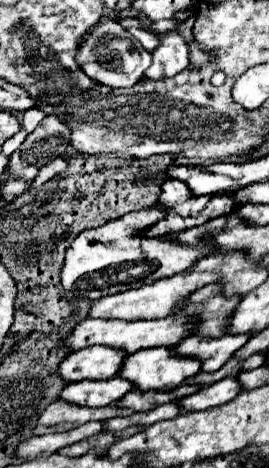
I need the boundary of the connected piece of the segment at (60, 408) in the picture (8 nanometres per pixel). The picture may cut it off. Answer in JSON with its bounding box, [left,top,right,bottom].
[38,400,132,430]

